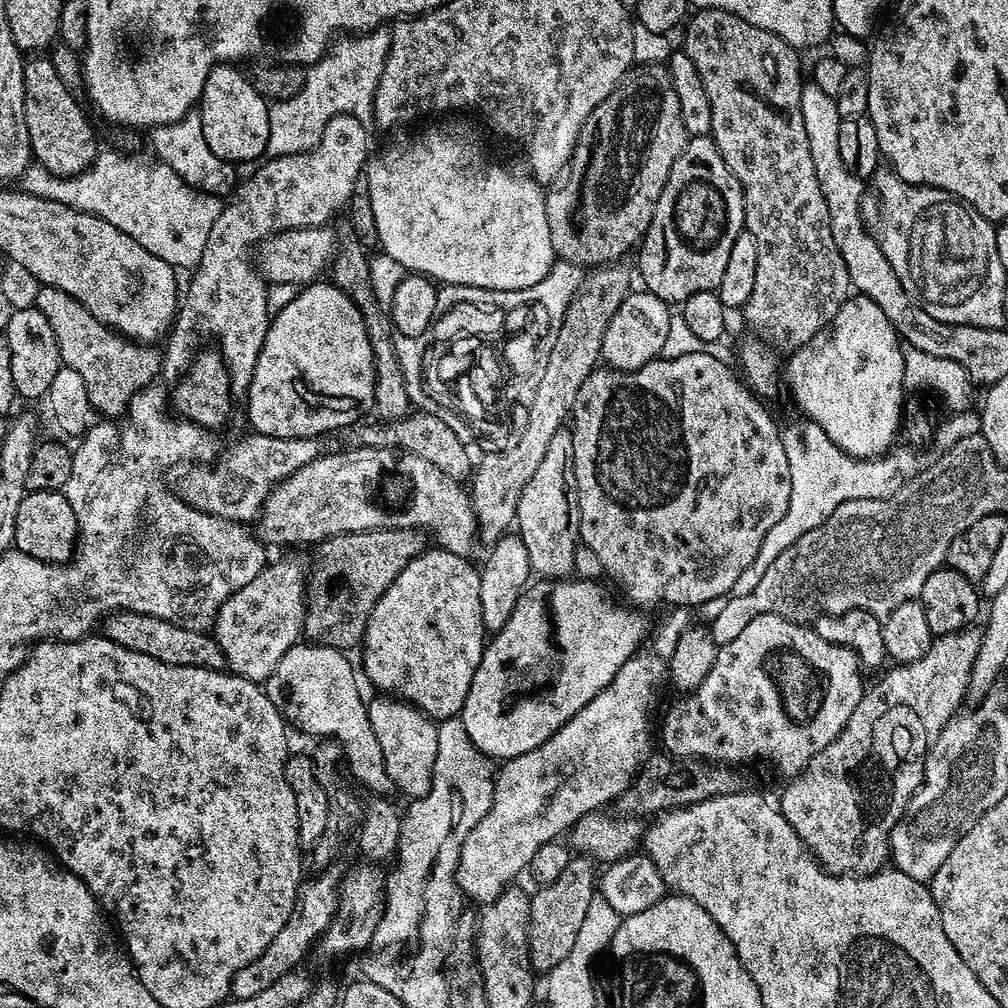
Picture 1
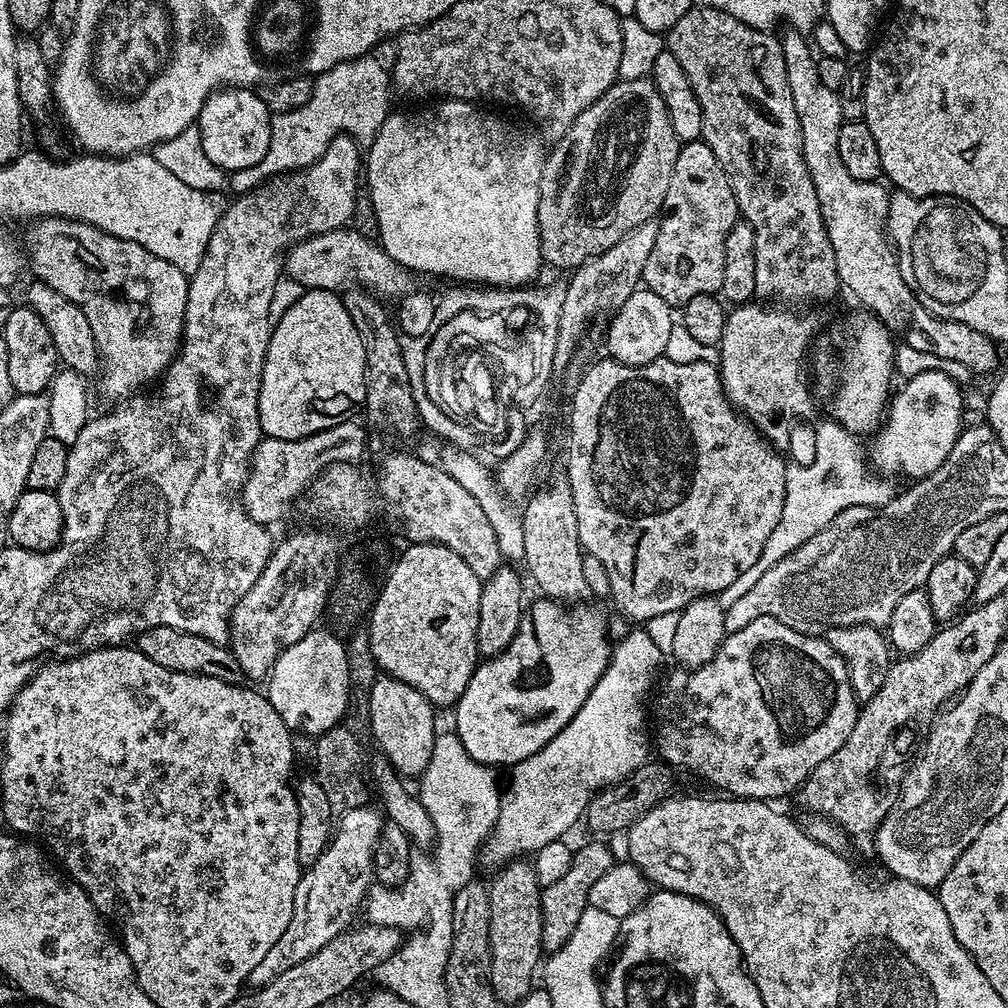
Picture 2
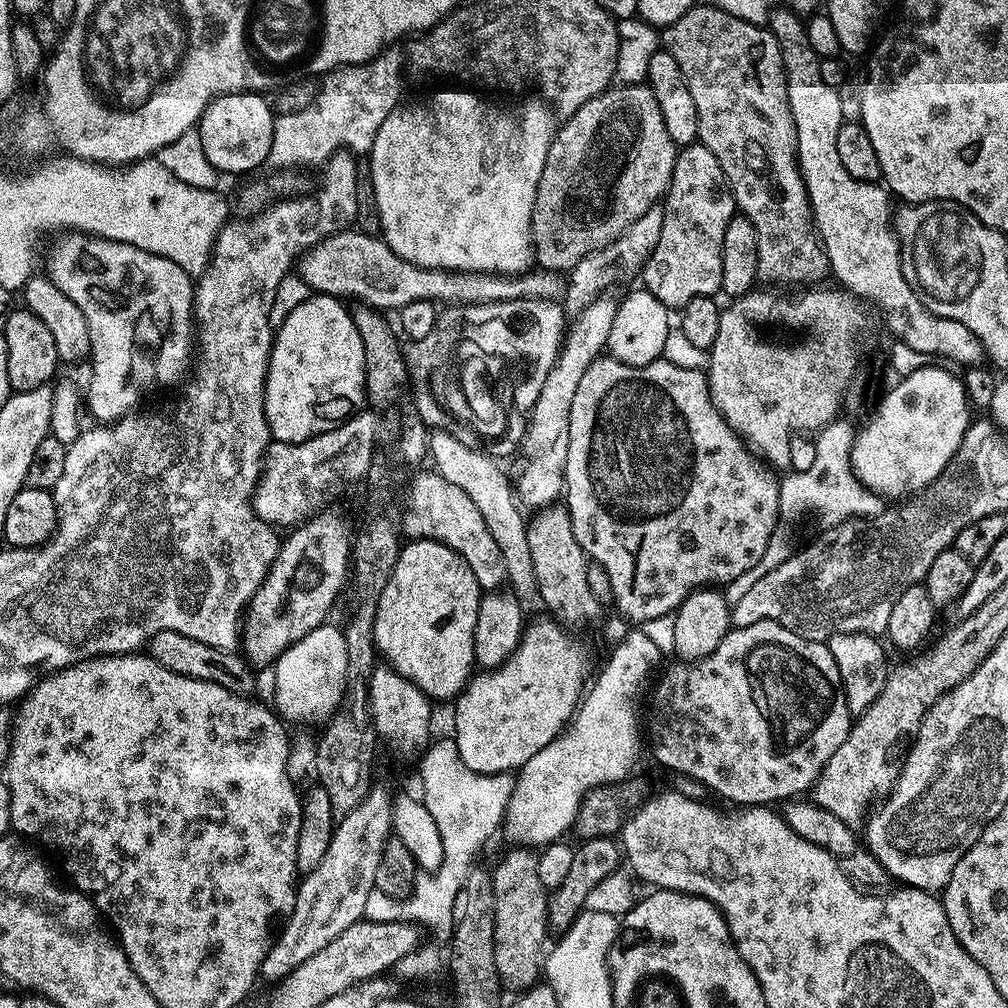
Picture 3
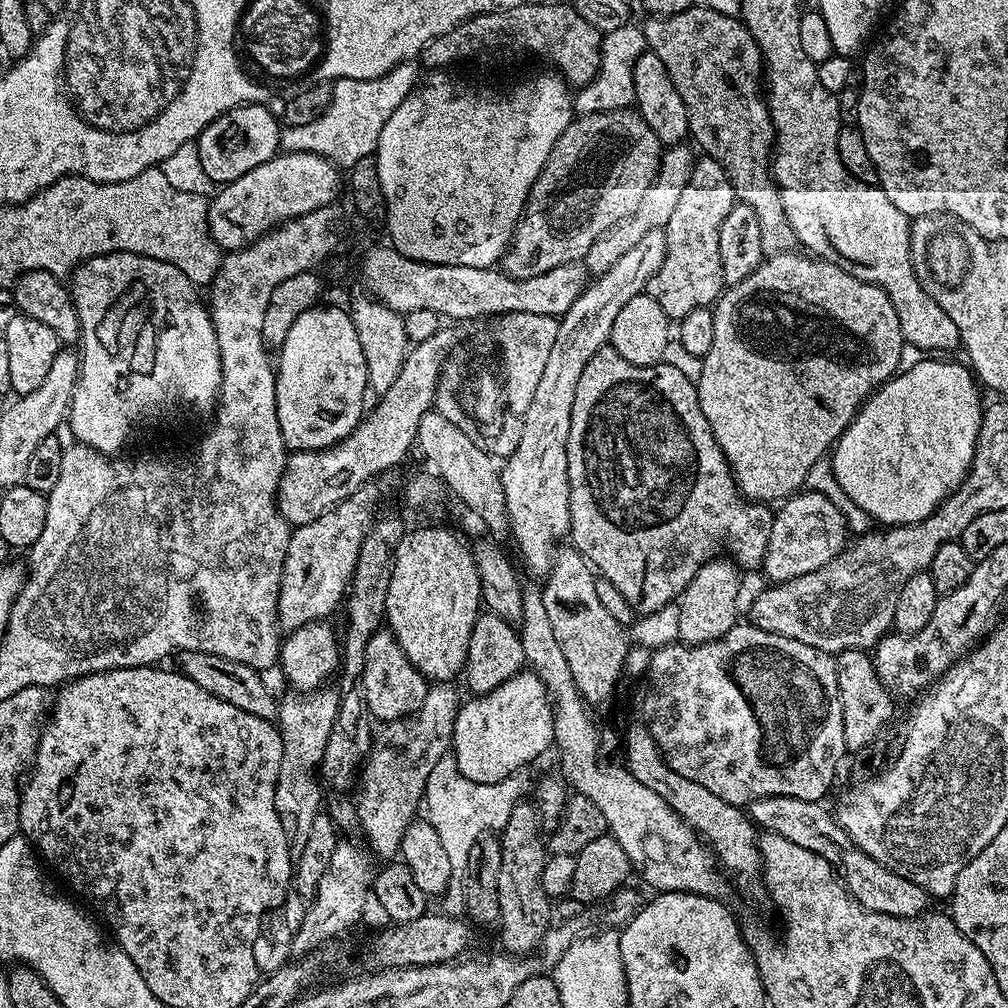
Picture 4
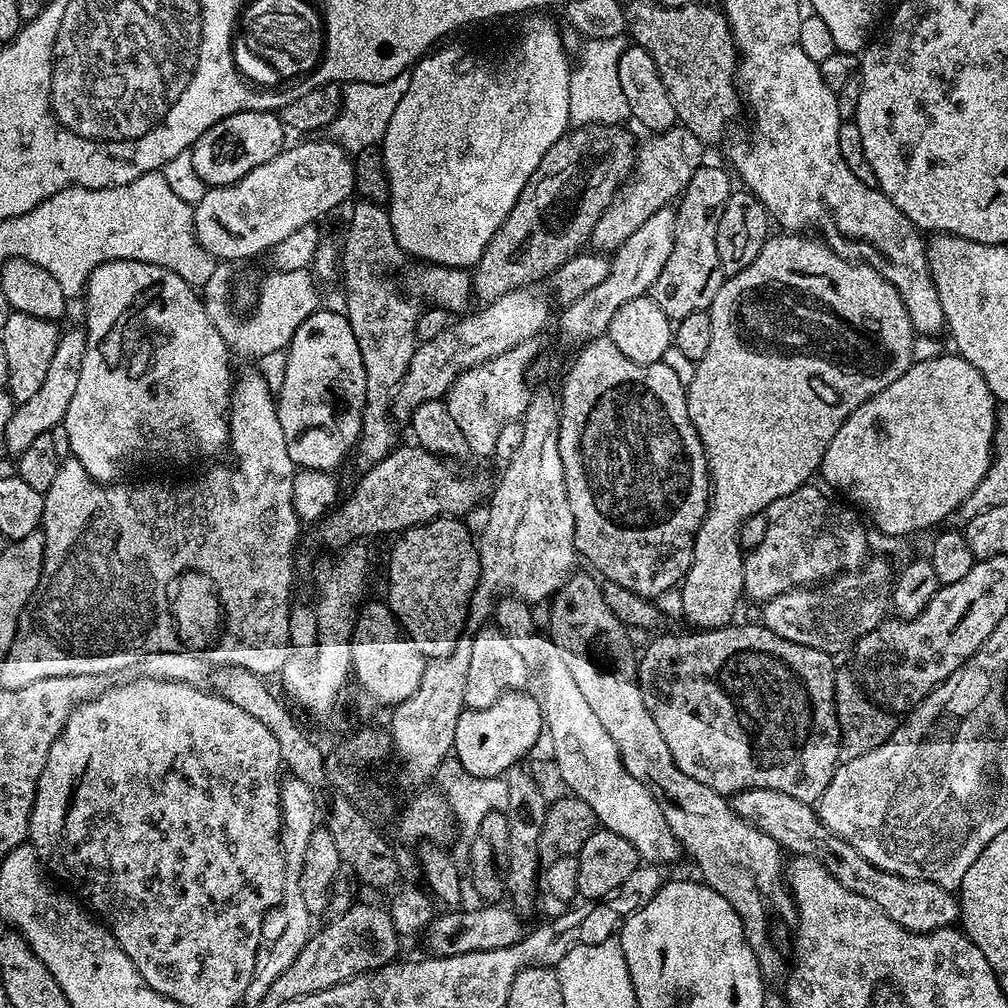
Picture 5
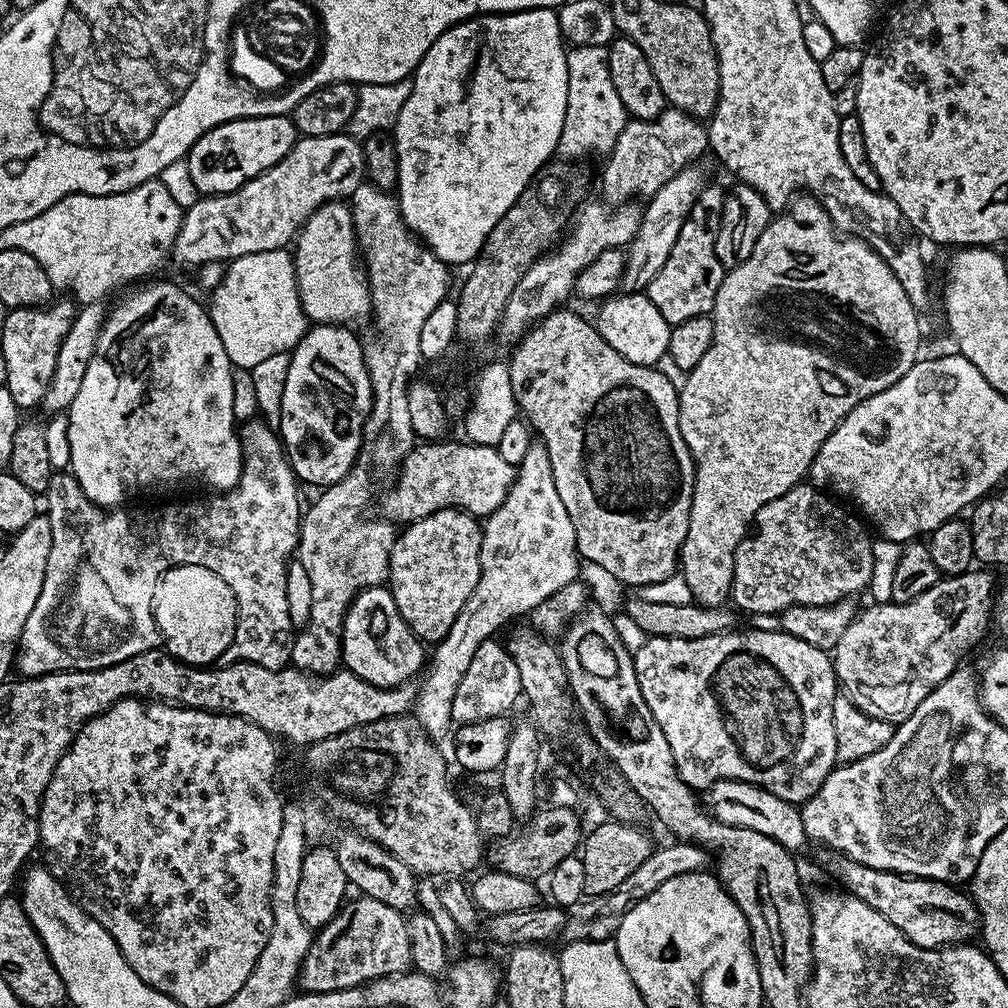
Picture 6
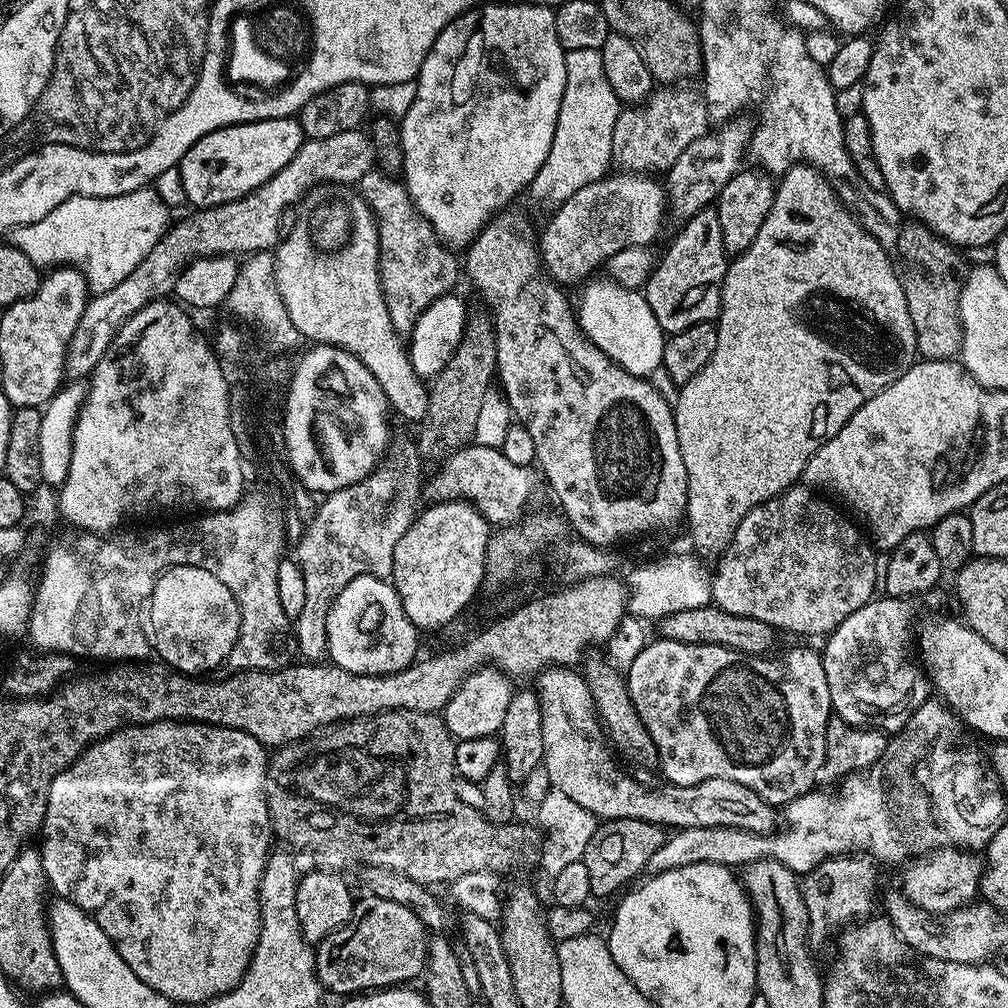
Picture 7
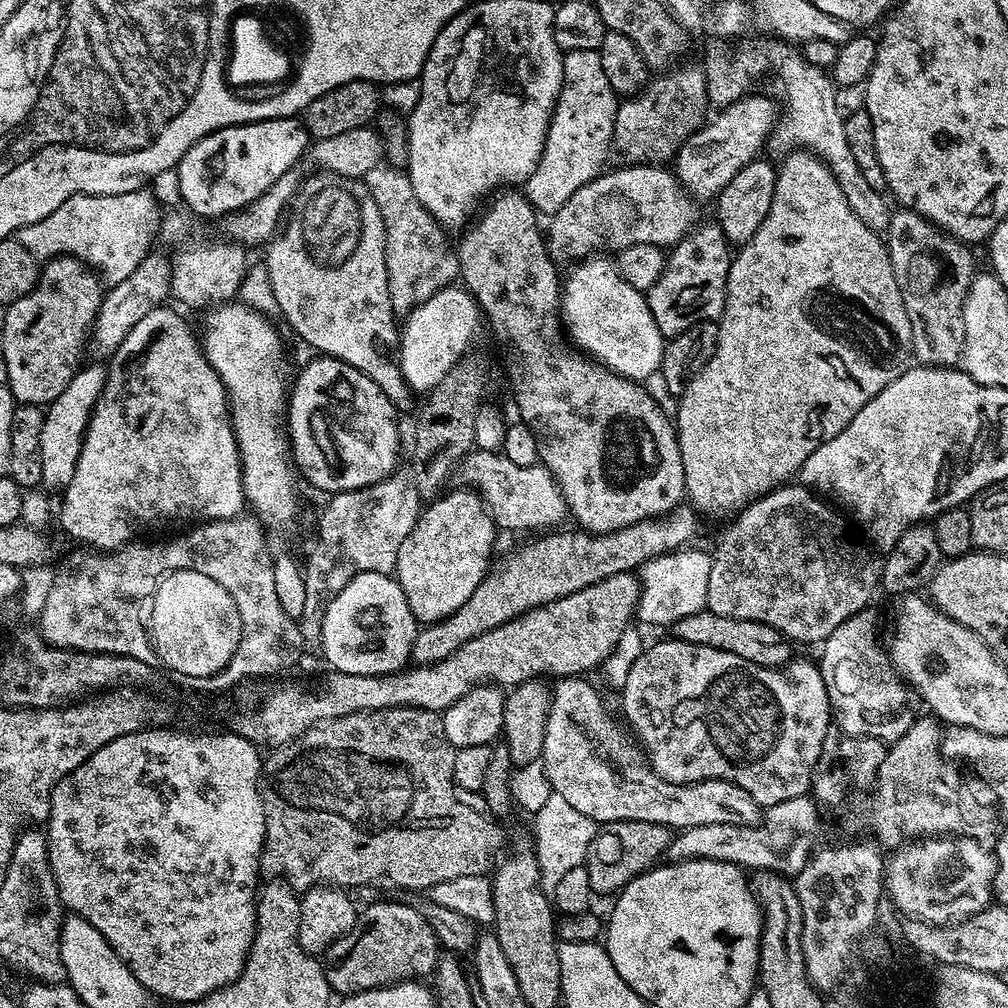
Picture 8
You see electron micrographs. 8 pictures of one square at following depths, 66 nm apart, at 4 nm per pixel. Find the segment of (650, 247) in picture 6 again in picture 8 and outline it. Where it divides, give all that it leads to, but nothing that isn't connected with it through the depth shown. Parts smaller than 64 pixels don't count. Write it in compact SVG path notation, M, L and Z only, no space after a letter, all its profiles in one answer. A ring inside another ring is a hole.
M746 95L717 111L720 113L713 120L711 117L680 145L680 151L674 157L674 175L681 189L697 201L711 201L719 196L726 182L730 182L730 178L734 178L734 174L738 174L742 166L761 155L778 119L778 108L766 97L755 95Z

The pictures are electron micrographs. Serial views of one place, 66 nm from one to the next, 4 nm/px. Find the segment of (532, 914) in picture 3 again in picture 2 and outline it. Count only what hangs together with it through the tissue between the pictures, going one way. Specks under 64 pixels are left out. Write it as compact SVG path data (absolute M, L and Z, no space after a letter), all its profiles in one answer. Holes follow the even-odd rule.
M527 859L512 860L495 873L496 881L491 881L490 891L492 905L490 906L490 962L492 963L492 988L496 991L497 1000L505 1005L514 1006L529 992L533 991L532 975L537 975L538 965L542 960L542 906L540 893L542 891L536 872Z

